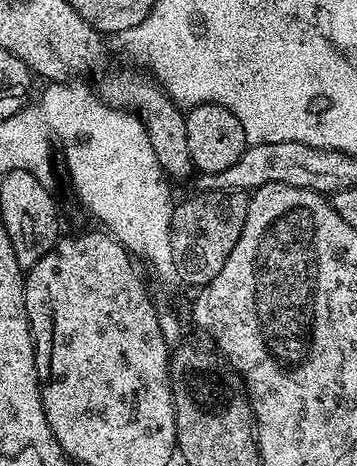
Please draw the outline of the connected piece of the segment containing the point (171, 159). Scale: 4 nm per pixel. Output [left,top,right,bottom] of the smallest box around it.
[102,69,194,179]

